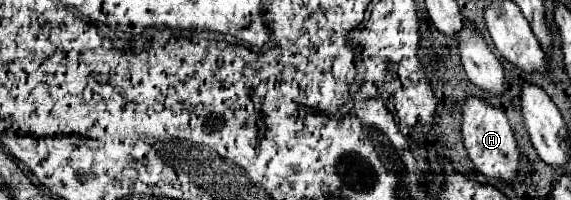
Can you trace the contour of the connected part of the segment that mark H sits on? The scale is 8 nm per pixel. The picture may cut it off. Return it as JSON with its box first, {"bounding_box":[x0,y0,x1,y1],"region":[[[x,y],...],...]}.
{"bounding_box":[461,94,519,182],"region":[[[467,94],[463,98],[463,110],[461,110],[461,138],[467,148],[469,158],[473,160],[475,168],[481,174],[495,176],[505,182],[513,182],[513,178],[517,174],[519,150],[517,150],[517,142],[513,138],[513,130],[509,126],[509,120],[501,108],[487,104],[479,96]]]}

